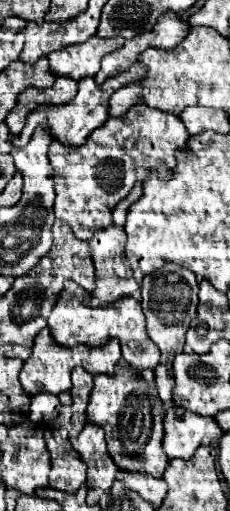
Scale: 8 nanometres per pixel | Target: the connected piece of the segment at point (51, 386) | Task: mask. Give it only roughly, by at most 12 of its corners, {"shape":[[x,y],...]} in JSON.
{"shape":[[41,329],[19,381],[29,395],[71,389],[89,349],[53,343]]}

